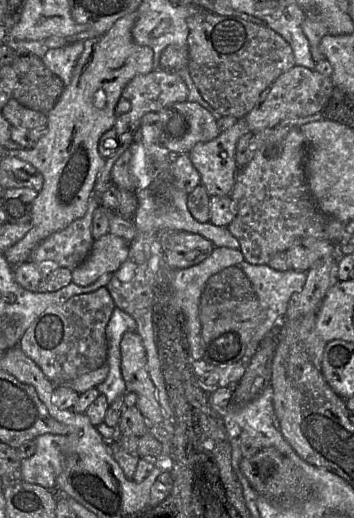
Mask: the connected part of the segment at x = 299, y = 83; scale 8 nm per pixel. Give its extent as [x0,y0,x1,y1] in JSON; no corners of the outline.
[244,65,334,131]

